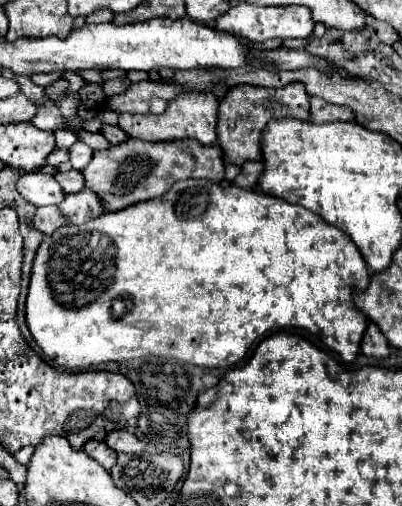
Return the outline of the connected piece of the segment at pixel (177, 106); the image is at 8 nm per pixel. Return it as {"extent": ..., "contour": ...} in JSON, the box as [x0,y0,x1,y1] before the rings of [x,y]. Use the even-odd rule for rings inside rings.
{"extent":[118,93,218,145],"contour":[[[184,93],[170,101],[166,113],[162,115],[122,115],[118,125],[134,139],[142,141],[182,141],[196,139],[202,145],[216,145],[216,125],[218,125],[218,99],[212,93]]]}

